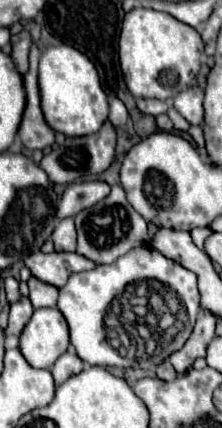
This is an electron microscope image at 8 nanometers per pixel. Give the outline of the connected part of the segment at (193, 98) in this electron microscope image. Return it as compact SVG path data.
M189 87L189 89L181 91L175 97L175 109L191 125L201 125L203 123L203 89L201 87Z

